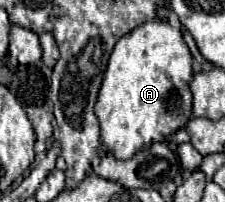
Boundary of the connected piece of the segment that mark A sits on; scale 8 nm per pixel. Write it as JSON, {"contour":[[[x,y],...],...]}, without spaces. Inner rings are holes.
{"contour":[[[159,18],[137,26],[115,44],[95,106],[107,152],[127,160],[143,146],[171,136],[189,122],[193,102],[189,92],[191,64],[193,58],[181,30]]]}

